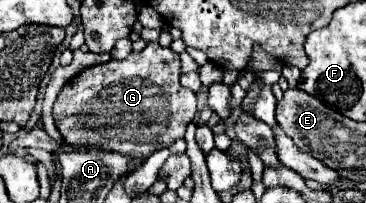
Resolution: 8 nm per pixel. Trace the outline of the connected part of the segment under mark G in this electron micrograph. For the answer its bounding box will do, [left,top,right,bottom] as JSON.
[54,42,196,160]

